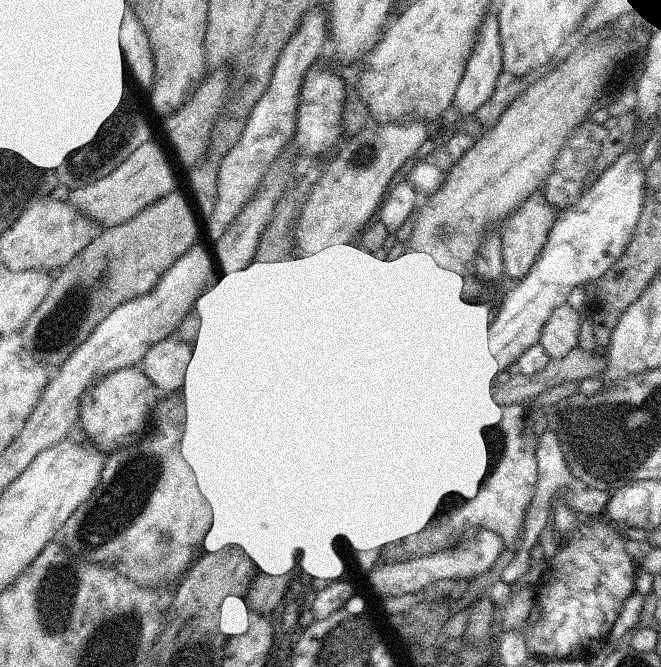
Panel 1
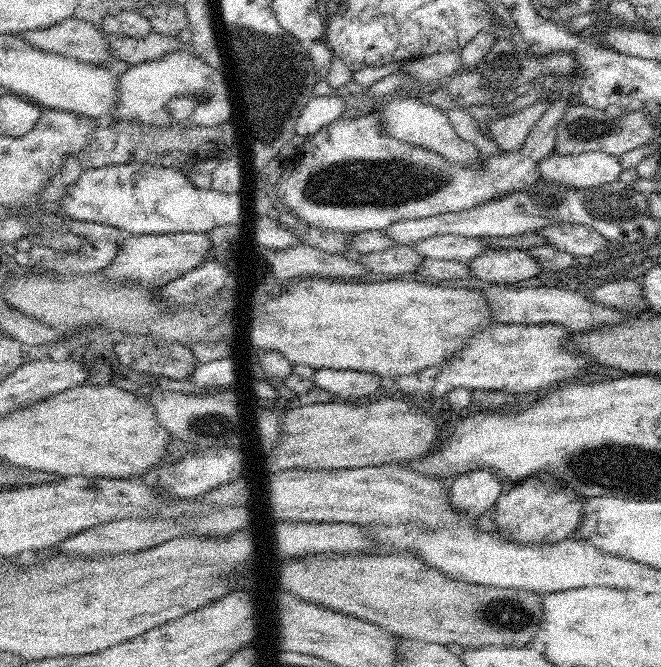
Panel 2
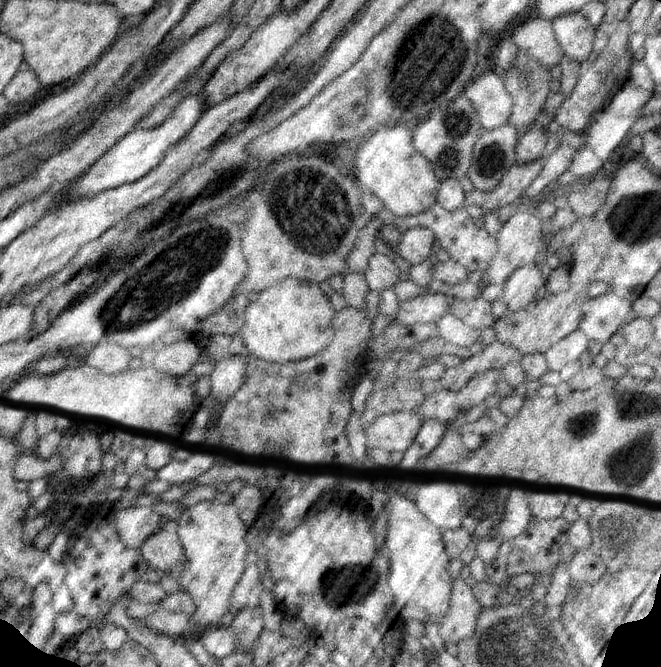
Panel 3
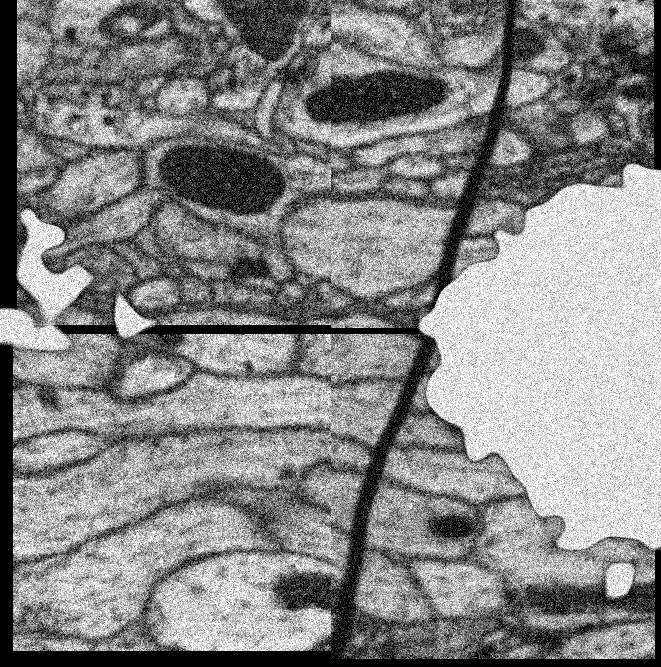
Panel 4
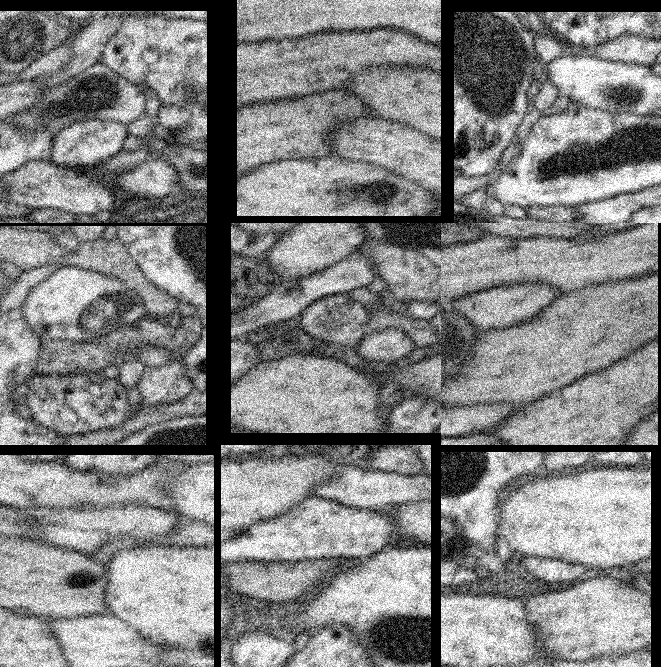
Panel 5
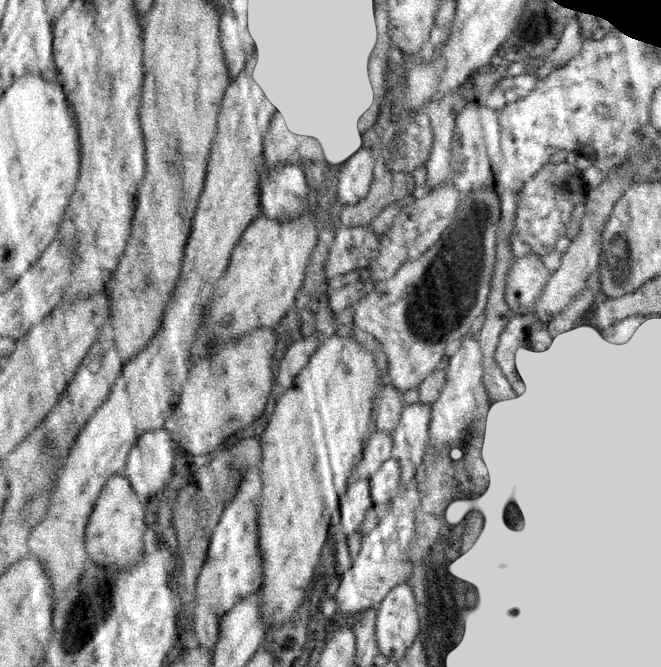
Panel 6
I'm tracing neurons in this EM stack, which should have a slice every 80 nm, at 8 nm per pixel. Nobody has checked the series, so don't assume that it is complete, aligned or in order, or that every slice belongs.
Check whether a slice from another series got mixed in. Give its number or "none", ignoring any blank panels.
3

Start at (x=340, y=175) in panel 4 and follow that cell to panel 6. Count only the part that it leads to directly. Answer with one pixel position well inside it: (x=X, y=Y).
(x=391, y=407)

